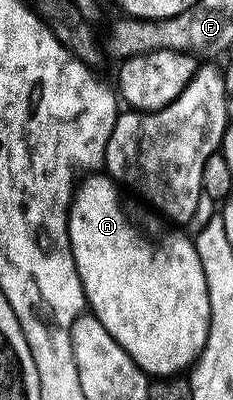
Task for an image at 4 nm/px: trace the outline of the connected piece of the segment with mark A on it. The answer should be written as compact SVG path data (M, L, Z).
M91 173L76 184L73 201L69 205L69 244L73 246L73 260L85 290L85 301L88 310L99 321L103 321L103 325L111 333L111 337L115 337L115 341L119 341L119 345L123 345L125 352L135 361L135 365L139 365L141 371L150 377L177 377L192 368L198 357L201 356L201 351L207 341L209 327L207 277L204 276L203 265L200 263L199 253L194 240L184 230L170 225L164 218L154 214L152 210L146 209L144 206L141 206L141 208L136 207L133 203L128 203L121 196L120 190L122 191L122 188L117 180L108 174Z

